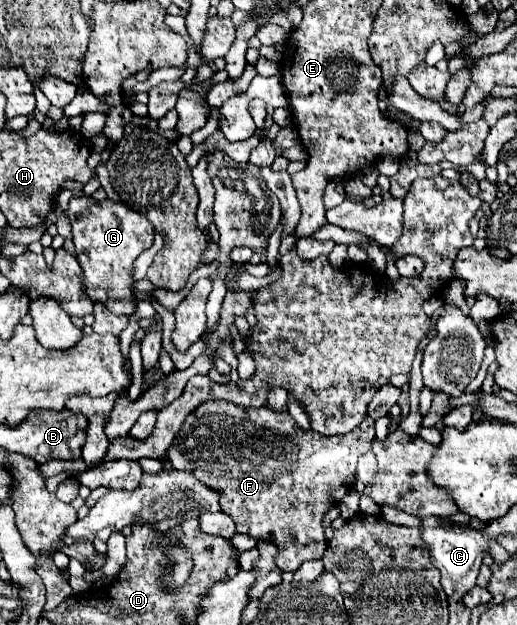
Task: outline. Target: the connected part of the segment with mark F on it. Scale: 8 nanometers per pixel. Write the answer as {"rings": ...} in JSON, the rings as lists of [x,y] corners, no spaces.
{"rings":[[[226,400],[202,402],[178,430],[172,446],[168,448],[168,460],[178,470],[190,470],[196,478],[220,492],[220,508],[236,522],[238,534],[248,534],[256,540],[268,540],[278,548],[276,566],[282,572],[298,570],[302,562],[322,558],[328,542],[324,538],[322,514],[336,506],[356,480],[358,458],[372,448],[374,418],[366,416],[364,422],[344,436],[322,436],[314,430],[288,432],[278,424],[278,416],[268,406],[244,408]]]}

